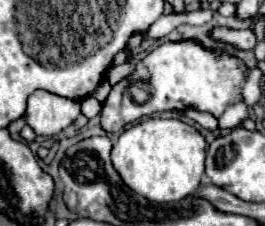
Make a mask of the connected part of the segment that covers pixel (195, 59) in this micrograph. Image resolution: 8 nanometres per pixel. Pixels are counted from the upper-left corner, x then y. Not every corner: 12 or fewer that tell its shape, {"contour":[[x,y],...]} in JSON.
{"contour":[[164,42],[112,86],[100,124],[186,106],[216,118],[248,70],[196,42]]}

